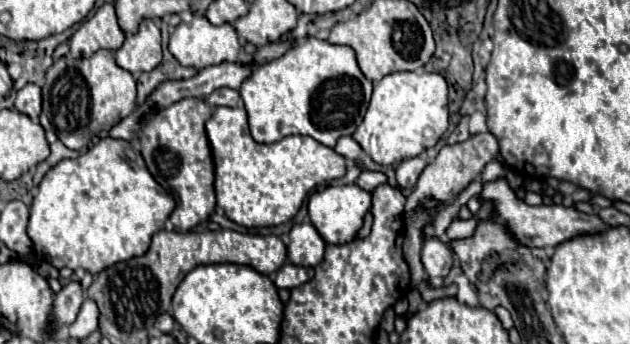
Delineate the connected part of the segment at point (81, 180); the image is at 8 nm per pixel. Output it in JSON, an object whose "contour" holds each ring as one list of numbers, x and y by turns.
{"contour":[[108,136,78,158,62,160,46,172,40,182,40,192,34,196,30,206,28,236,34,242,34,252,44,256,52,266,66,266,72,270,82,266,90,274,98,274,106,266,142,256,148,250,152,236,164,228,174,206,174,196,152,178,140,150,126,140]]}

